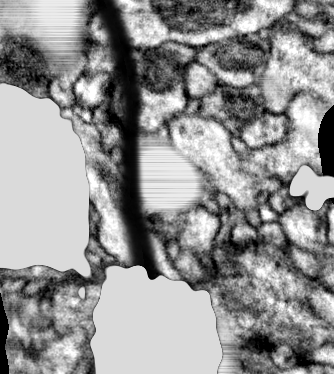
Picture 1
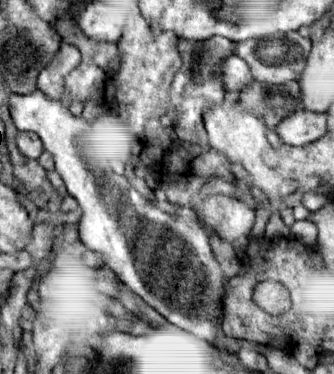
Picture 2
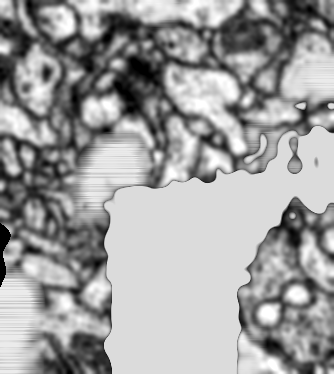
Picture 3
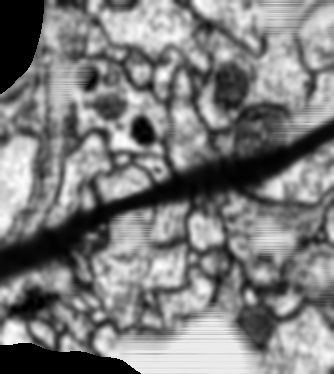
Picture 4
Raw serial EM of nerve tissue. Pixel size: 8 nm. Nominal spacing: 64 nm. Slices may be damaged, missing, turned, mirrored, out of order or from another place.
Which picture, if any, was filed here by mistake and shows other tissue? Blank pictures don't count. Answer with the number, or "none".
4

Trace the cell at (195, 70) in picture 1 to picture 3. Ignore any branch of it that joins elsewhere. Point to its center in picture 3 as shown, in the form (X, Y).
(181, 43)

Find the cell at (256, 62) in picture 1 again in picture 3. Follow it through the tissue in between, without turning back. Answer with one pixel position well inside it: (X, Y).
(244, 48)

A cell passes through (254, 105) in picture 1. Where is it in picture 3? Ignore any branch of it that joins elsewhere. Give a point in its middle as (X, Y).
(266, 82)

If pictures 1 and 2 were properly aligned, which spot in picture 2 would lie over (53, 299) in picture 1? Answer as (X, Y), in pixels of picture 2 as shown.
(39, 290)

